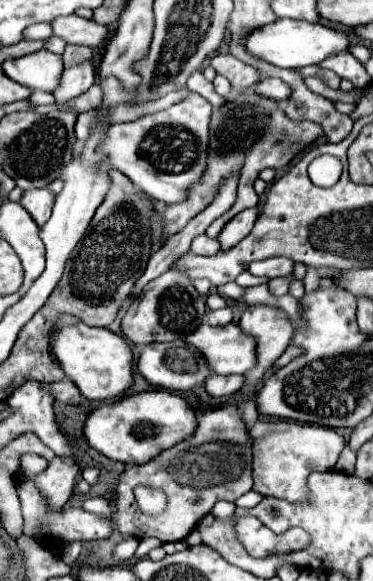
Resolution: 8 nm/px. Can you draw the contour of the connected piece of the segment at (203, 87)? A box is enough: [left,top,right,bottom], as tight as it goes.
[186,72,228,108]

